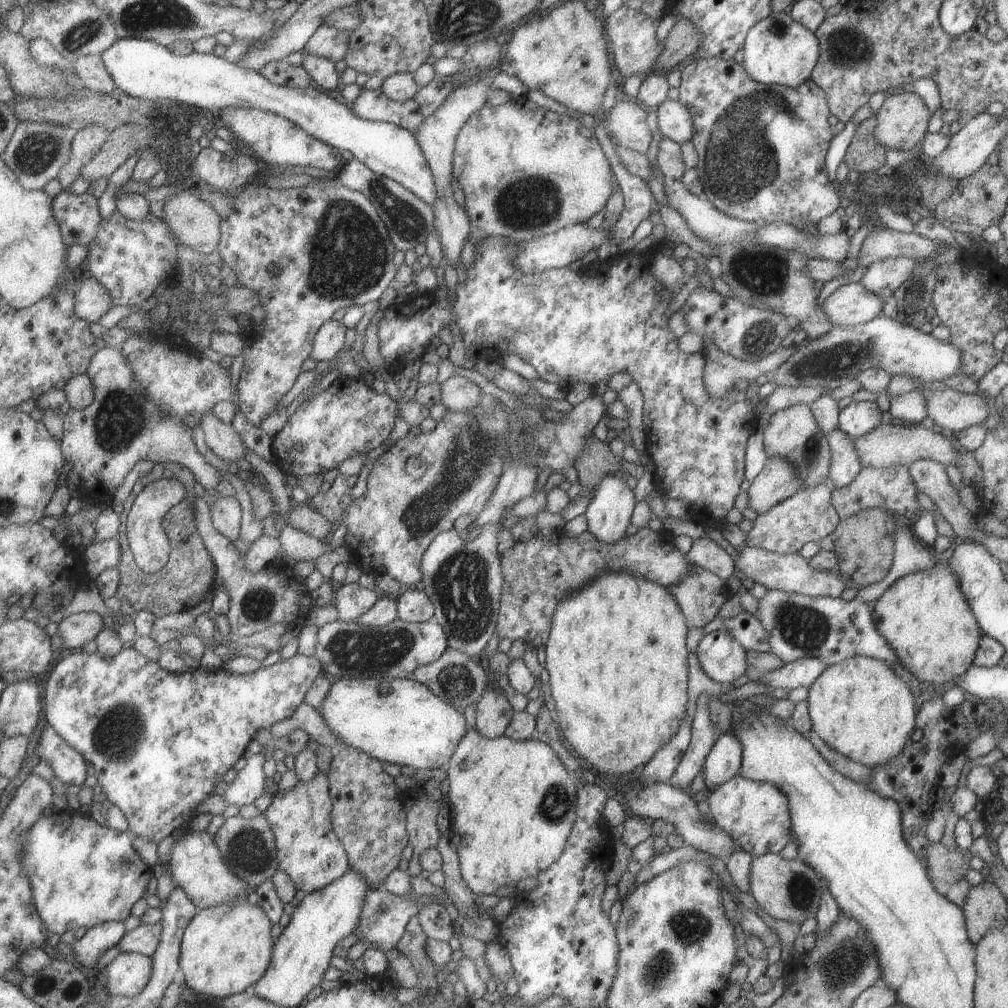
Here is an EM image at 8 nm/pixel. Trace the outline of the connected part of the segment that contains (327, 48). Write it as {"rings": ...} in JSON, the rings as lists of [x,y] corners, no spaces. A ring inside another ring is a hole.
{"rings":[[[324,24],[309,39],[304,51],[330,58],[335,62],[345,60],[350,47],[350,34],[350,31]]]}

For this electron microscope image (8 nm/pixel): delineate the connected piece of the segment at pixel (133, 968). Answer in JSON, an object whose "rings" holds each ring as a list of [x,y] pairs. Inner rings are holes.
{"rings":[[[122,951],[107,968],[110,994],[134,997],[151,982],[154,958],[143,953]]]}

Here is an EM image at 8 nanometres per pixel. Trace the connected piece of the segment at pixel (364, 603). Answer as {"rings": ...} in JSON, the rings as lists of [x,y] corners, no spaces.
{"rings":[[[359,582],[343,583],[332,596],[332,601],[340,612],[340,620],[354,622],[362,614],[369,612],[379,602],[381,596],[377,589],[364,588]]]}

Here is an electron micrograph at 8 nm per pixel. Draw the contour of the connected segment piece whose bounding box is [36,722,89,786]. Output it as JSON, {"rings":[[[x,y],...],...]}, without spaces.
{"rings":[[[49,722],[42,731],[36,749],[39,760],[47,762],[54,776],[60,778],[66,785],[85,784],[89,776],[85,757]]]}

